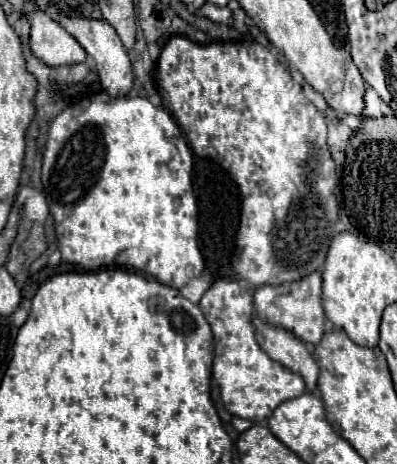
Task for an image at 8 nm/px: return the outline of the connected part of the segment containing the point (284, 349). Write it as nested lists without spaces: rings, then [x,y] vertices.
[[[255,317],[255,327],[257,327],[257,341],[261,345],[261,349],[277,363],[281,363],[285,369],[291,369],[293,373],[301,375],[307,389],[315,391],[317,389],[317,375],[319,375],[319,367],[313,361],[311,353],[307,351],[305,343],[301,339],[297,339],[295,335],[291,335],[285,329],[279,327],[271,327],[269,323],[261,321],[259,317]]]

